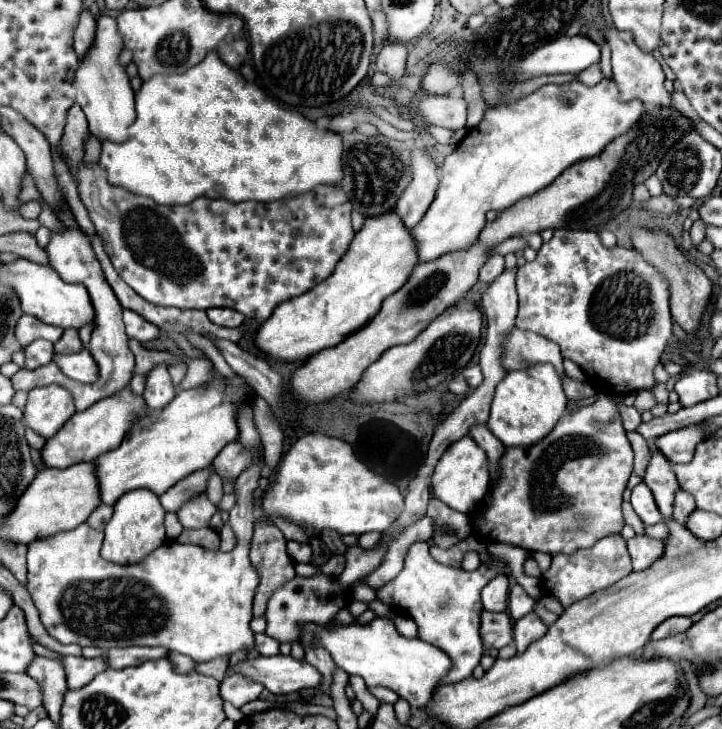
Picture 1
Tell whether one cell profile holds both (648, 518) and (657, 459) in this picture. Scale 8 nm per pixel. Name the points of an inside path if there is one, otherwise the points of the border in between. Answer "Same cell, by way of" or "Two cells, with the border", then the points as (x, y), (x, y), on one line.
Two cells, with the border (643, 482), (653, 492), (653, 497), (662, 515), (662, 521)

